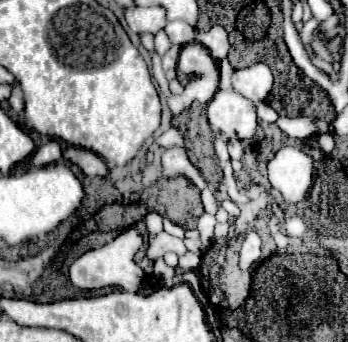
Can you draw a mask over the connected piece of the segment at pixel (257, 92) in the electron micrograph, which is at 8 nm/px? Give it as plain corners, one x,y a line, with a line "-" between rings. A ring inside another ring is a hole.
257,62
257,64
249,66
249,68
233,72
233,88
241,96
245,96
247,100
251,100
253,106
257,108
271,94
273,74
271,74
271,70
269,70
267,64

